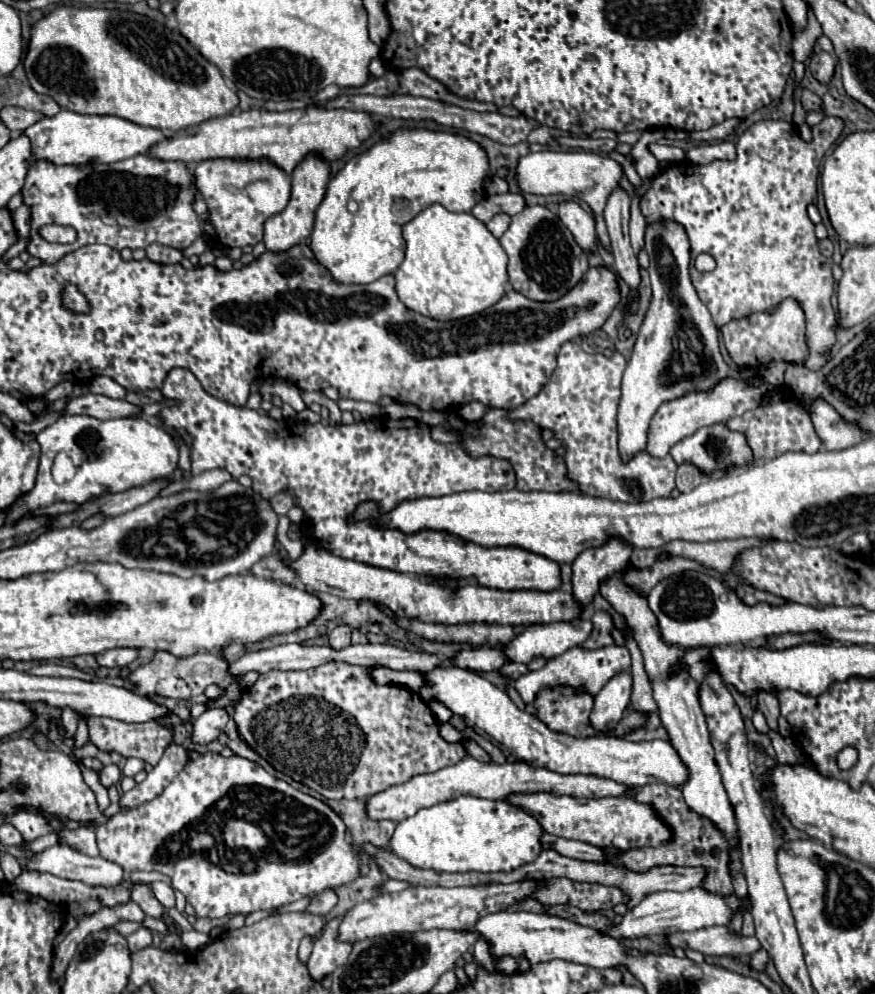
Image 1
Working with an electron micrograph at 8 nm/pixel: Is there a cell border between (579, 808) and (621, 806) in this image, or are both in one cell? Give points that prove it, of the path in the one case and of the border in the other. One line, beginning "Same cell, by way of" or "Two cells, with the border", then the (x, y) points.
Same cell, by way of (603, 807)

